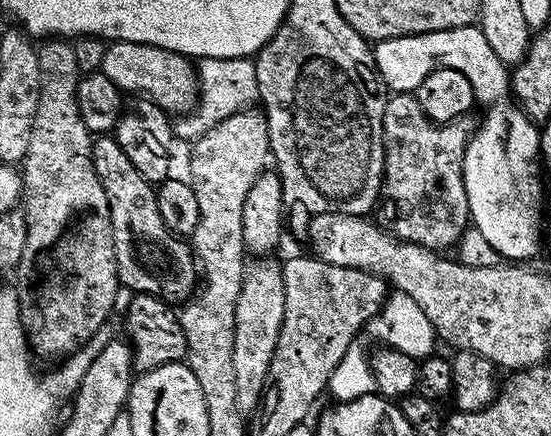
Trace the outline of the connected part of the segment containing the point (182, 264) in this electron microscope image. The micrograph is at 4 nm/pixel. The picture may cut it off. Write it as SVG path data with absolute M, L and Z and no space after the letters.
M94 137L93 167L99 176L99 184L103 184L103 192L107 194L118 283L124 289L126 286L129 292L153 294L170 304L184 303L198 289L199 267L192 245L163 224L156 189L135 172L135 164L127 160L116 137Z

